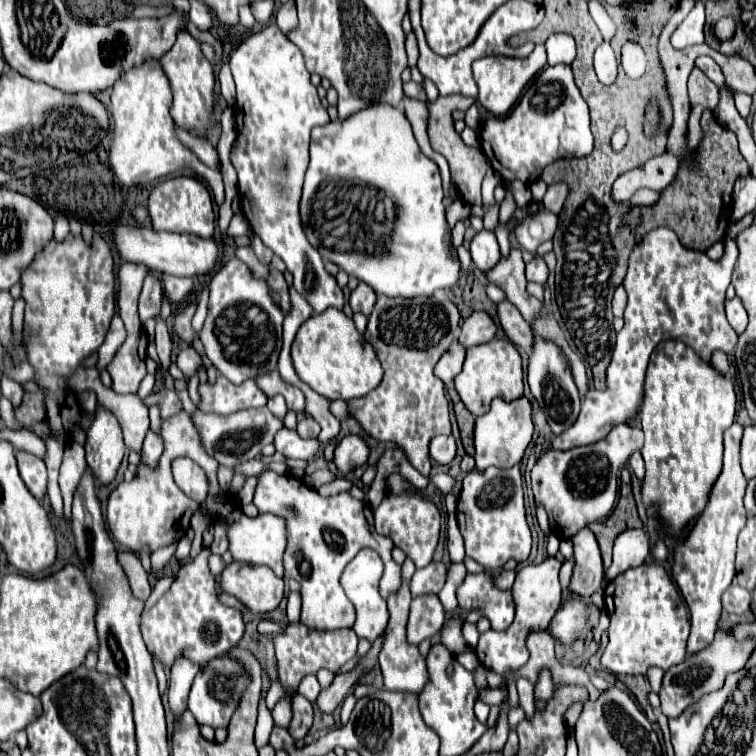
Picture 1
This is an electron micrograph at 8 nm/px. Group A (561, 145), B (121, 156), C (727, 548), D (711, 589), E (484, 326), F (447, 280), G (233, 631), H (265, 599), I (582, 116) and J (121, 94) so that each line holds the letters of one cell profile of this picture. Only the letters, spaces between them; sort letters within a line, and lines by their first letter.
A I
B J
C D
E
F
G
H

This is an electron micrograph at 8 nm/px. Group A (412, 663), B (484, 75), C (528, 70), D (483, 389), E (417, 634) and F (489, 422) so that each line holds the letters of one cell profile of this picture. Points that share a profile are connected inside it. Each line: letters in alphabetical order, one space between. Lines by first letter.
A
B C
D
E
F

